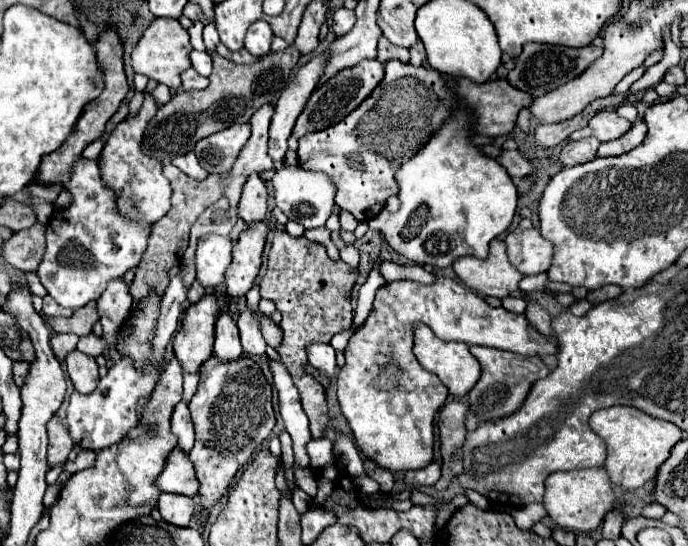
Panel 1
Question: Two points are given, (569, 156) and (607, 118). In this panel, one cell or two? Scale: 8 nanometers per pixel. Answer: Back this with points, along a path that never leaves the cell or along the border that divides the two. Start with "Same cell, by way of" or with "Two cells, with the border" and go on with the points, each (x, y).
Two cells, with the border (568, 142), (579, 141), (580, 139), (585, 139), (586, 137), (595, 137), (596, 139), (598, 139), (598, 141), (601, 141), (601, 143)

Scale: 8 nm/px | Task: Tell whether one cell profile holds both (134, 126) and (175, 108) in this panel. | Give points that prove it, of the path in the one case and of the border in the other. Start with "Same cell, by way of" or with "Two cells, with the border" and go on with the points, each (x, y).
Two cells, with the border (161, 106), (156, 116), (146, 127), (142, 149), (150, 157), (154, 156), (165, 164)

